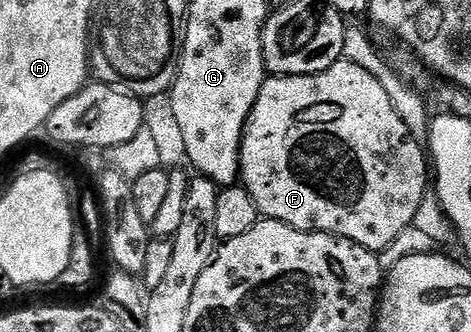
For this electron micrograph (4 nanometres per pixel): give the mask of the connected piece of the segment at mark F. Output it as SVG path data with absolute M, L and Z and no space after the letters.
M340 60L328 71L320 71L316 75L303 77L275 77L267 76L266 82L260 87L260 95L252 107L242 132L242 146L240 147L240 184L256 199L256 207L263 218L279 221L293 229L305 233L331 233L333 237L343 237L365 249L385 251L388 243L400 235L400 231L411 228L416 211L420 211L420 203L428 196L428 153L413 135L404 127L404 119L396 115L396 107L392 107L392 99L384 92L384 87L364 71L356 63Z

